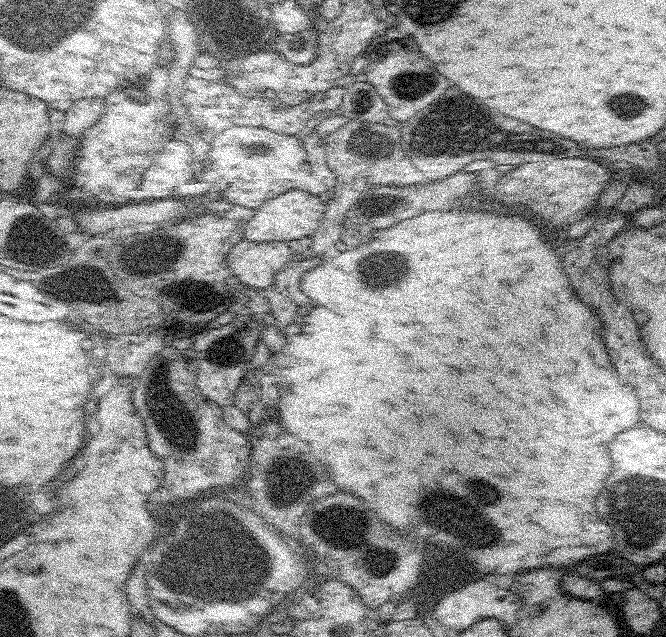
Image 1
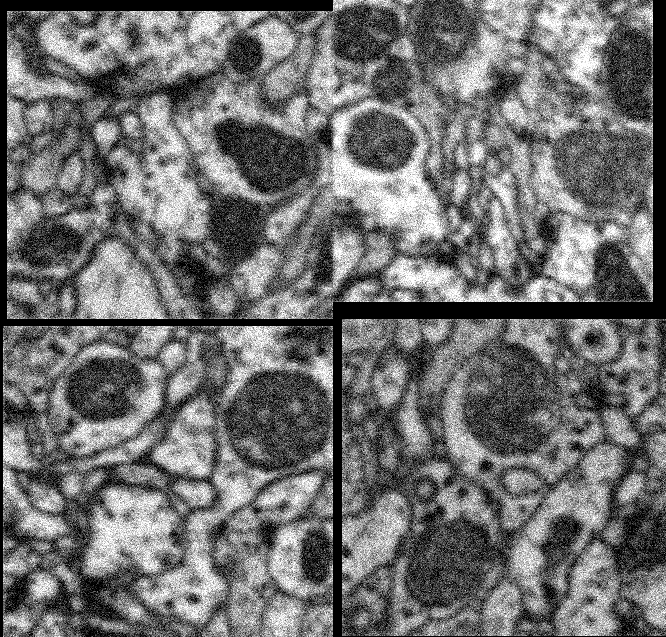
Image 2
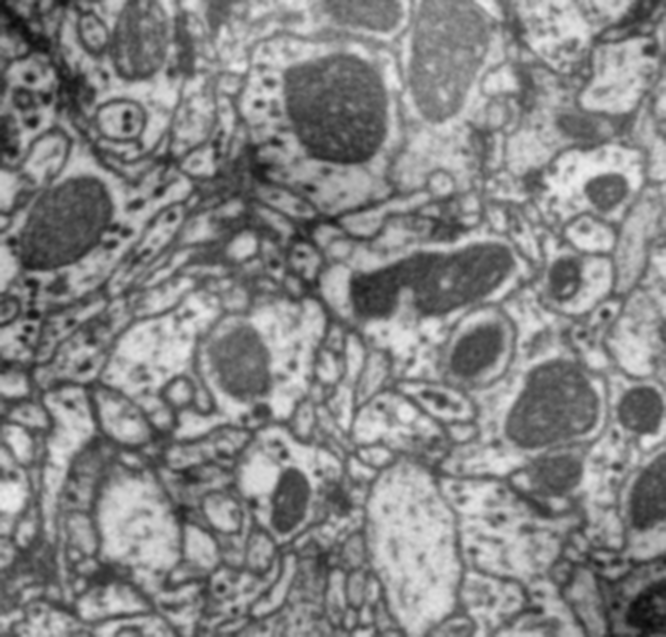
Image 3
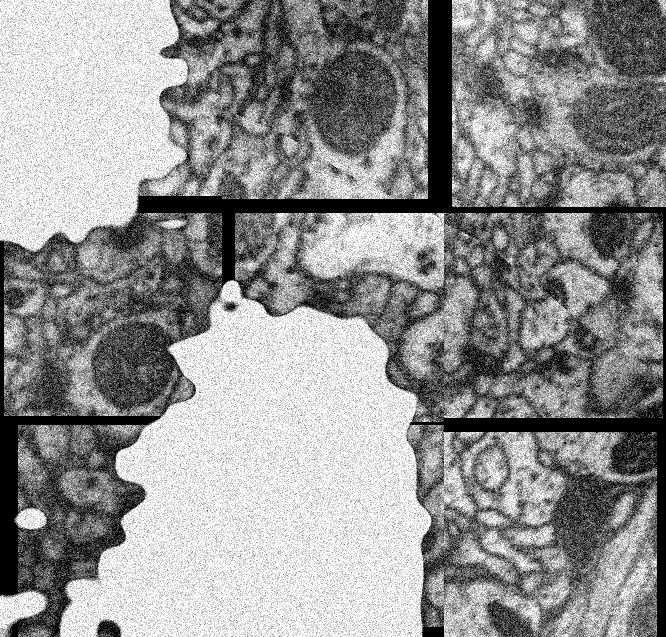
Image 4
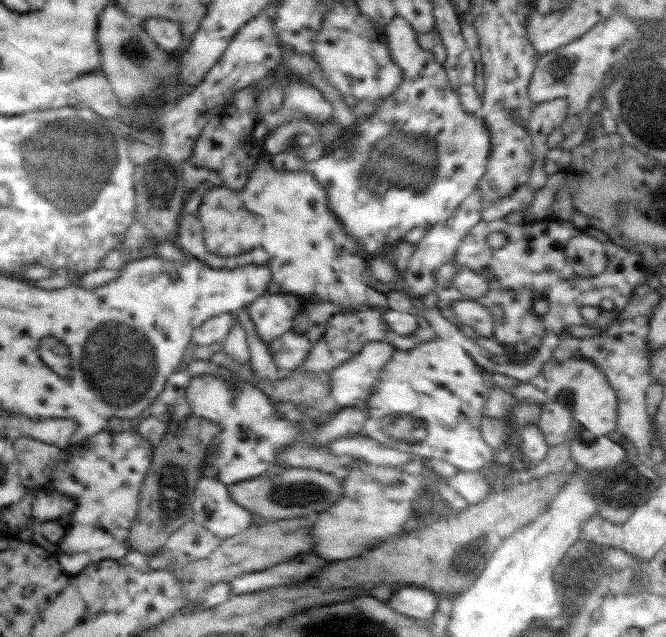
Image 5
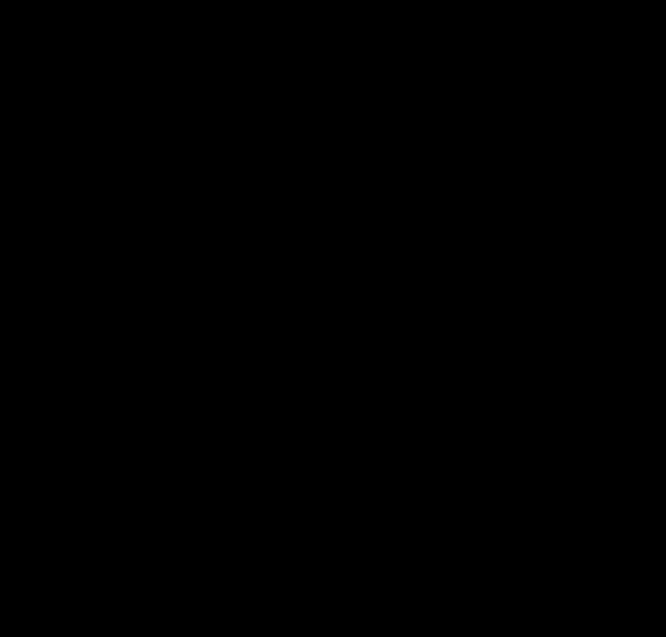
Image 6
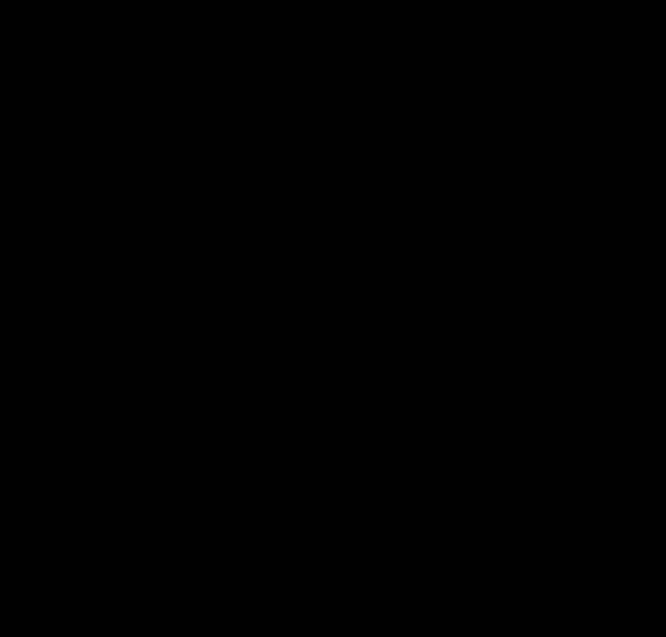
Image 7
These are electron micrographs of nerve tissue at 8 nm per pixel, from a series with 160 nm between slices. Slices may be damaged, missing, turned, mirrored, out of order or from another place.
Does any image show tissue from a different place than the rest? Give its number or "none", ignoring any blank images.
1

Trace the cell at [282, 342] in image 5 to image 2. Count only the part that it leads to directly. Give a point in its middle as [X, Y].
[662, 589]

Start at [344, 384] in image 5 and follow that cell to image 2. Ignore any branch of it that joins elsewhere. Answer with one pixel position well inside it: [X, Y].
[176, 35]

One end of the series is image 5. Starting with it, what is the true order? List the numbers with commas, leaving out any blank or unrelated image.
5, 4, 2, 3

